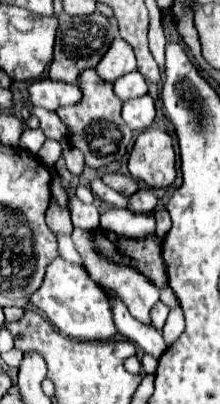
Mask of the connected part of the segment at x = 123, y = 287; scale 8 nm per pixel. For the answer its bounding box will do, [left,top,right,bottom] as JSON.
[72,229,160,325]

